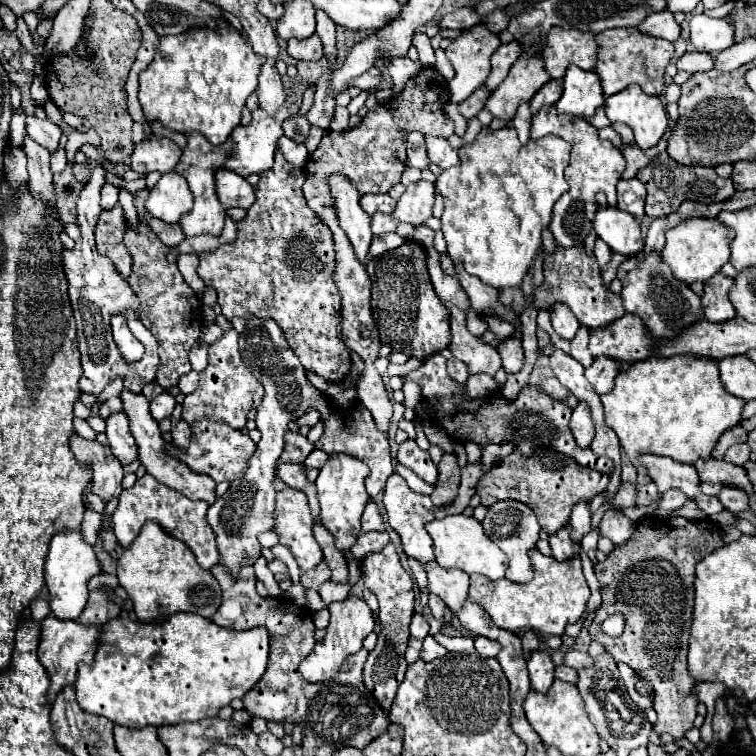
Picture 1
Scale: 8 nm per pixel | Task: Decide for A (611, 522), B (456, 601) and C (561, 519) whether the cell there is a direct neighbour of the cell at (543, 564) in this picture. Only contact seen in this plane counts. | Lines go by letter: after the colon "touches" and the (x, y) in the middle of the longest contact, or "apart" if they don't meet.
A: apart
B: touches (469, 586)
C: apart

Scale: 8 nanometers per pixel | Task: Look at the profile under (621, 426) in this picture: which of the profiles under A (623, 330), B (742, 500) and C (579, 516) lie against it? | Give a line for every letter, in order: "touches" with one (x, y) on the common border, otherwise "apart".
A: touches (642, 359)
B: apart
C: apart

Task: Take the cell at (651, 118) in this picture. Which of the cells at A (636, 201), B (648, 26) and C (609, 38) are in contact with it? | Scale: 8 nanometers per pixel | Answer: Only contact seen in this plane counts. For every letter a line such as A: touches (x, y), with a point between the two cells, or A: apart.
A: apart
B: apart
C: touches (628, 87)

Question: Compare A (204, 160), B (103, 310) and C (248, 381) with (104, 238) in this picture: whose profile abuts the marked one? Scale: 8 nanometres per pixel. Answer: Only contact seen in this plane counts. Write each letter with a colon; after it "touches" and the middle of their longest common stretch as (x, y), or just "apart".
A: apart
B: touches (103, 254)
C: apart

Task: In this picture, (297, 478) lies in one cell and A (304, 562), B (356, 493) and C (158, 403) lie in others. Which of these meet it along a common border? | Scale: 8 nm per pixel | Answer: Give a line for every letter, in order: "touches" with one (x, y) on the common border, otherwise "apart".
A: touches (306, 498)
B: touches (317, 499)
C: apart

